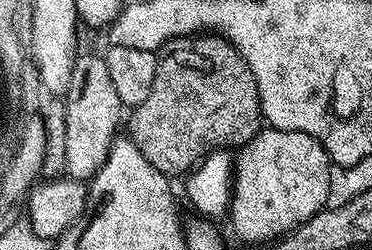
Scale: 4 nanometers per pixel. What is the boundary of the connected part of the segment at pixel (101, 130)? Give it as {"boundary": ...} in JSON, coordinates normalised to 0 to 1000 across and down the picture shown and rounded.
{"boundary":[[[223,212],[204,236],[191,288],[185,360],[169,380],[169,412],[177,440],[177,656],[172,692],[188,712],[210,720],[247,716],[258,676],[282,644],[293,612],[293,580],[317,532],[315,500],[328,500],[331,428],[320,380],[309,372],[309,348],[298,340],[298,304],[288,292],[288,256],[280,228]]]}

